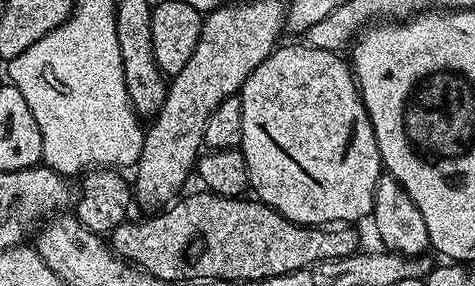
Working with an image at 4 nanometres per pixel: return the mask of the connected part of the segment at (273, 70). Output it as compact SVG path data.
M302 44L302 46L280 45L271 51L269 57L261 60L261 64L257 64L257 68L253 68L249 80L245 80L241 91L243 99L241 149L245 156L245 164L249 168L250 189L253 194L255 190L254 197L258 201L264 202L267 206L272 206L278 214L285 216L291 222L296 222L299 226L323 228L328 224L359 224L355 222L361 221L362 218L366 219L370 215L377 180L383 170L383 158L379 155L377 140L373 136L373 124L369 120L369 112L363 103L359 83L355 80L355 71L351 69L348 59L344 55L342 58L341 55L343 54L334 50L326 50L308 44Z

